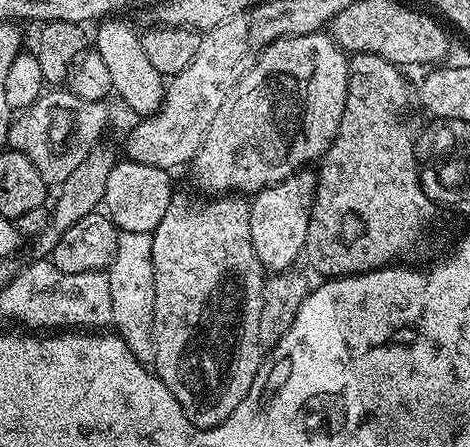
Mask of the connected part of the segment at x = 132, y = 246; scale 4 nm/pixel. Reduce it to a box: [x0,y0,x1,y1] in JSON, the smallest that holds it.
[107,231,155,368]

